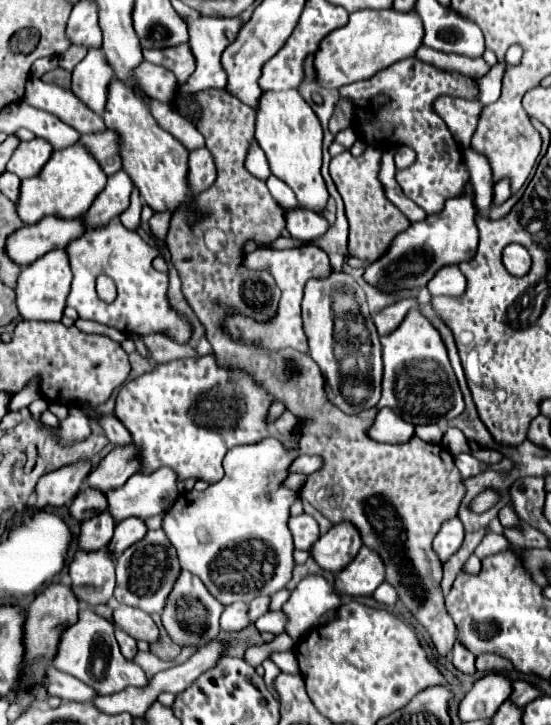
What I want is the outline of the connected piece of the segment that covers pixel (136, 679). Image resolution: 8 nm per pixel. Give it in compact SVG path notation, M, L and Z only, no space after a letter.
M89 608L79 610L77 624L69 626L63 632L61 644L57 650L57 658L53 660L53 664L59 670L63 670L63 672L79 678L87 686L91 686L97 694L113 694L113 692L121 692L127 686L145 686L147 684L145 672L137 664L125 660L123 654L119 652L117 640L113 636L113 624Z

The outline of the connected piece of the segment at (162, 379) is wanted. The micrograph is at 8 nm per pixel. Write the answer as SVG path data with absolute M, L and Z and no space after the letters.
M203 356L197 360L189 358L159 364L151 372L139 376L137 380L127 382L117 396L113 416L121 420L121 424L131 432L141 472L151 472L161 466L167 466L177 472L179 482L187 478L197 478L213 484L221 480L221 460L225 452L233 446L255 444L257 440L265 438L281 440L281 444L297 444L297 436L293 436L297 418L291 412L283 412L283 416L279 416L271 424L263 422L267 408L273 402L269 398L271 396L265 390L255 386L251 376L243 372L229 372L227 368L217 366L213 356Z

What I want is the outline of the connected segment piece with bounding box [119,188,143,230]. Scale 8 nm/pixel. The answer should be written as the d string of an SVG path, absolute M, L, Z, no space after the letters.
M133 188L133 192L131 192L131 204L129 204L129 208L119 216L121 218L121 224L125 226L125 228L129 228L129 230L135 230L137 226L139 226L139 216L141 216L141 206L143 206L143 202L141 202L141 196L139 196L139 192L137 192L137 188Z

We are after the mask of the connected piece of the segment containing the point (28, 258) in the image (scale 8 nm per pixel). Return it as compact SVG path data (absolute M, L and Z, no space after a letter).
M45 216L41 222L33 226L23 226L13 232L13 236L9 236L5 252L15 264L27 266L51 250L65 248L83 232L85 226L81 218L61 220L55 216Z

